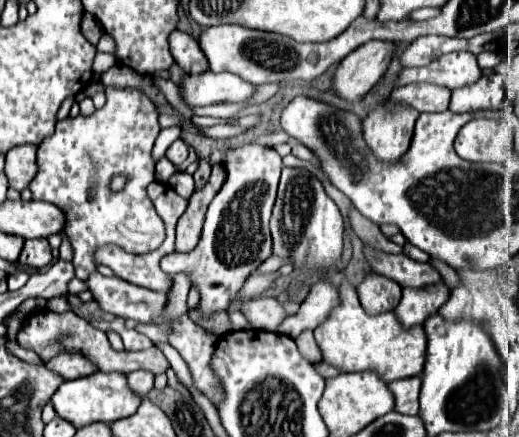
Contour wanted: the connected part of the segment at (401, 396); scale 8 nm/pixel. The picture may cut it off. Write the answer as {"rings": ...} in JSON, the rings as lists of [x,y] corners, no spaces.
{"rings":[[[411,376],[407,380],[395,380],[389,384],[395,396],[395,410],[401,414],[417,414],[419,412],[419,390],[421,378]]]}

